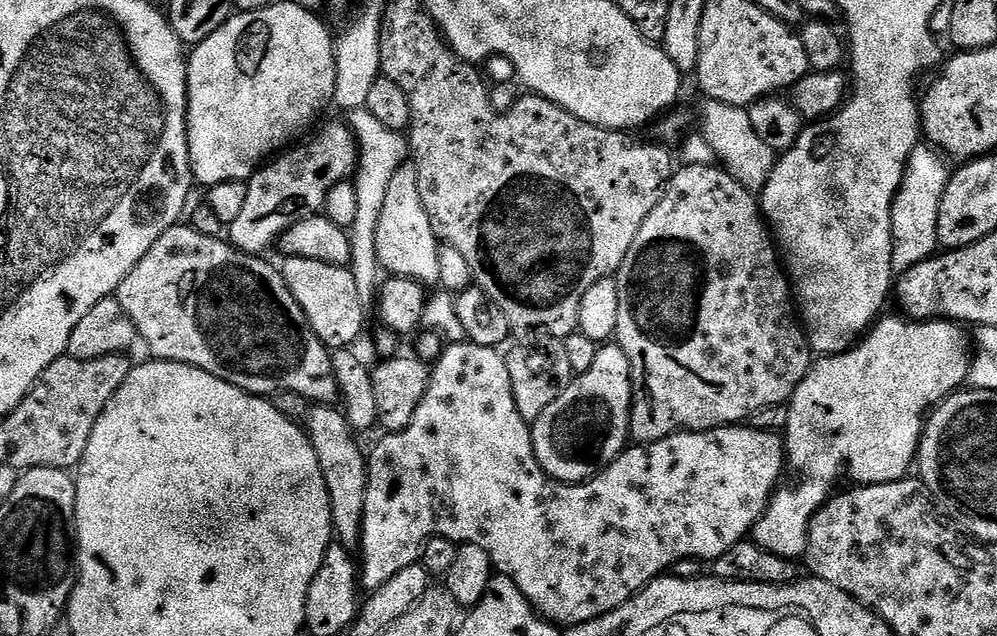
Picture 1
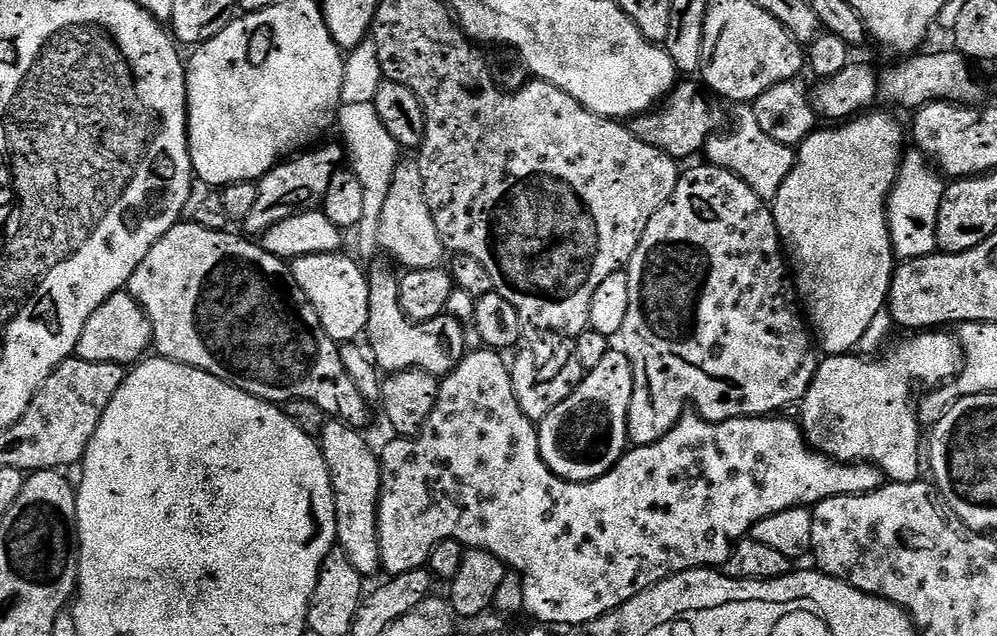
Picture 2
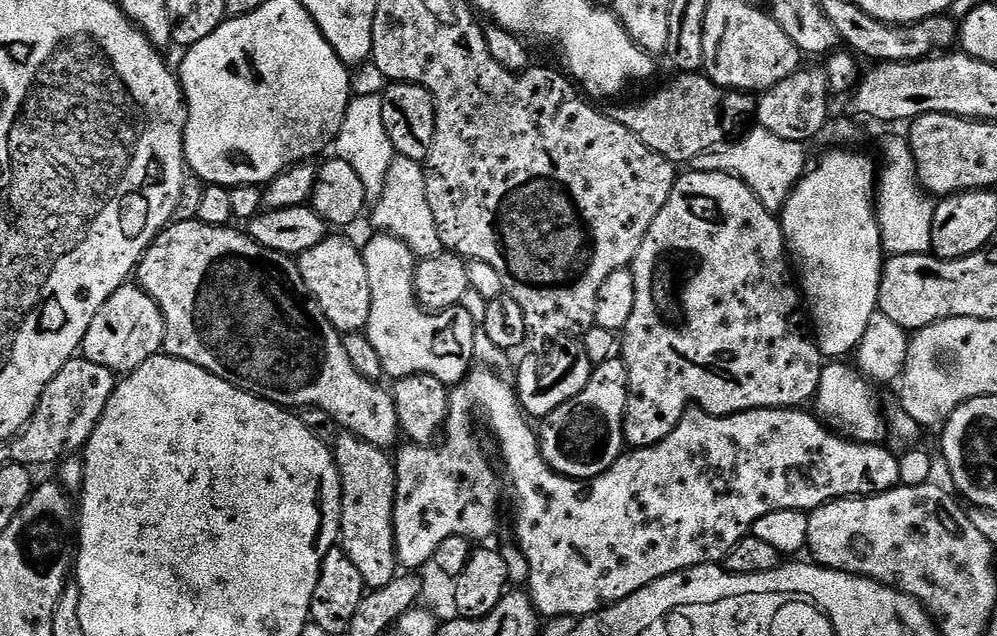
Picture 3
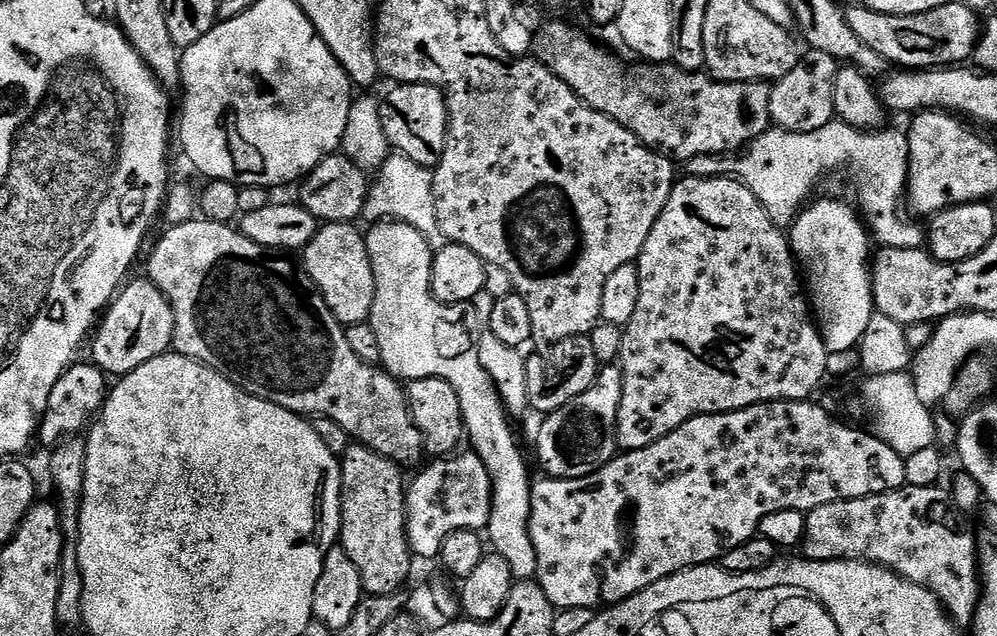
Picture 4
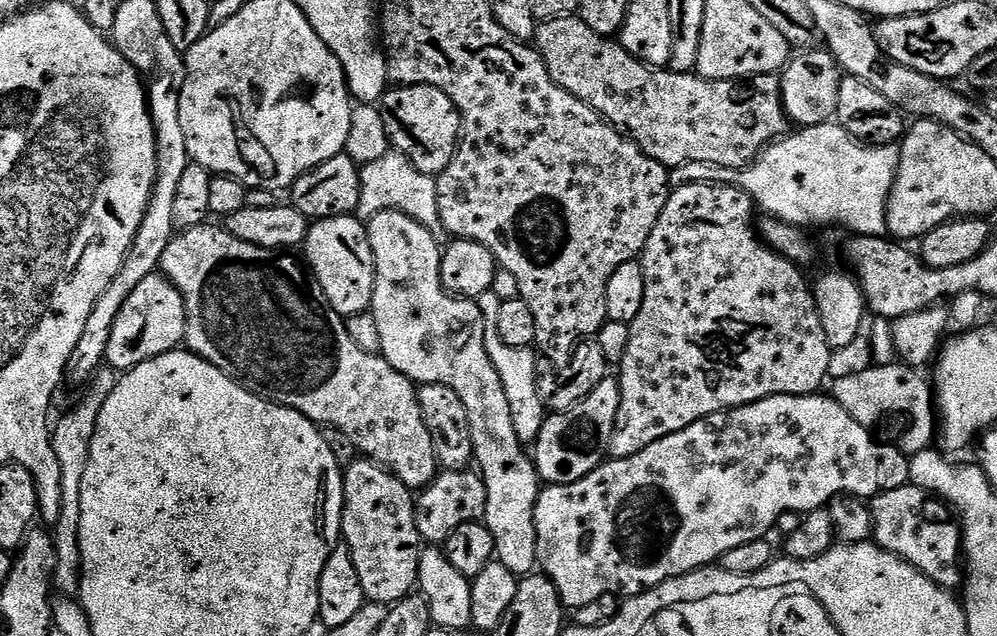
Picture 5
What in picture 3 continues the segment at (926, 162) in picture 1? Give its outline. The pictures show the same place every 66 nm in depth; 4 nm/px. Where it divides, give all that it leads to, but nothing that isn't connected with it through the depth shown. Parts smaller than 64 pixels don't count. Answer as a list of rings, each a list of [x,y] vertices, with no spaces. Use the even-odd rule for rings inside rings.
[[[892,136],[884,144],[884,164],[882,160],[882,167],[878,172],[878,183],[876,185],[876,221],[880,227],[880,241],[884,247],[885,253],[888,256],[909,256],[910,254],[918,254],[923,256],[925,254],[931,253],[932,250],[932,227],[934,226],[934,210],[936,209],[936,204],[934,203],[933,197],[929,193],[925,192],[923,188],[920,187],[920,179],[916,176],[916,163],[914,162],[914,154],[912,153],[911,143],[907,139],[904,140],[900,136]]]

